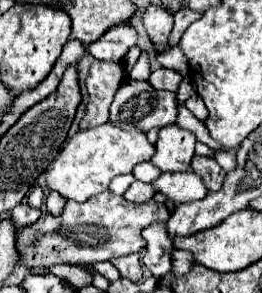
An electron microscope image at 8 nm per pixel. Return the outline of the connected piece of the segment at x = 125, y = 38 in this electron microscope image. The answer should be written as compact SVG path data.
M120 24L110 28L100 40L88 46L88 52L96 60L104 62L122 62L126 52L136 44L136 30L130 24Z

